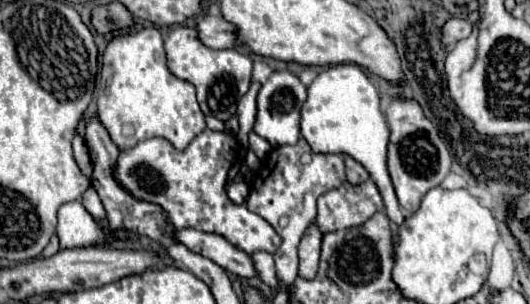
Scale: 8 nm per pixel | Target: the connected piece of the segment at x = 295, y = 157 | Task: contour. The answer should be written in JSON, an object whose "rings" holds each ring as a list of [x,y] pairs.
{"rings":[[[300,138],[294,146],[274,148],[258,166],[250,182],[250,196],[246,206],[250,212],[262,216],[280,234],[282,246],[274,254],[276,274],[280,284],[288,286],[298,276],[298,242],[306,228],[316,218],[316,200],[324,192],[338,188],[346,180],[344,160],[340,154],[316,154],[310,144]]]}

